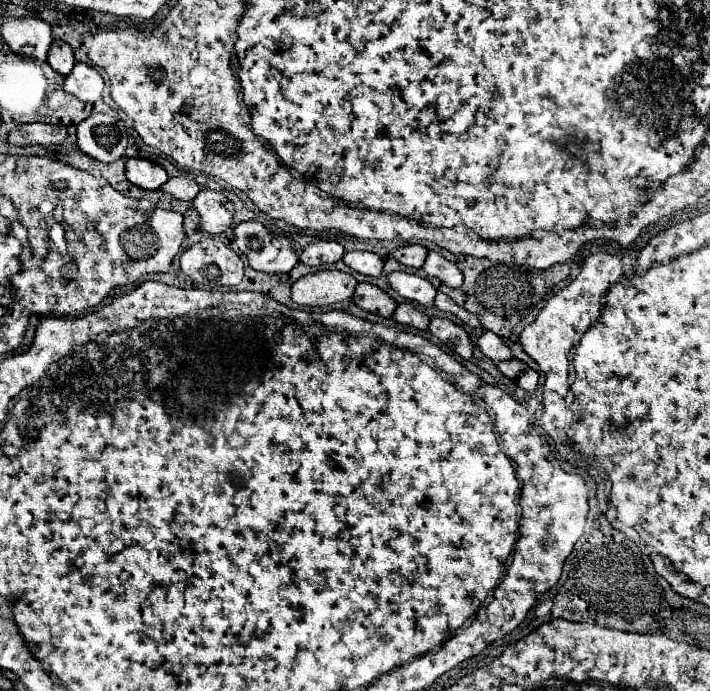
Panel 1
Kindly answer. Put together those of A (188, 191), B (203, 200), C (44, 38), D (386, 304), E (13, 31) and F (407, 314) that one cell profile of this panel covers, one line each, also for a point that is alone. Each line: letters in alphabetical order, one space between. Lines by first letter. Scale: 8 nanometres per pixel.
A
B
C E
D
F

